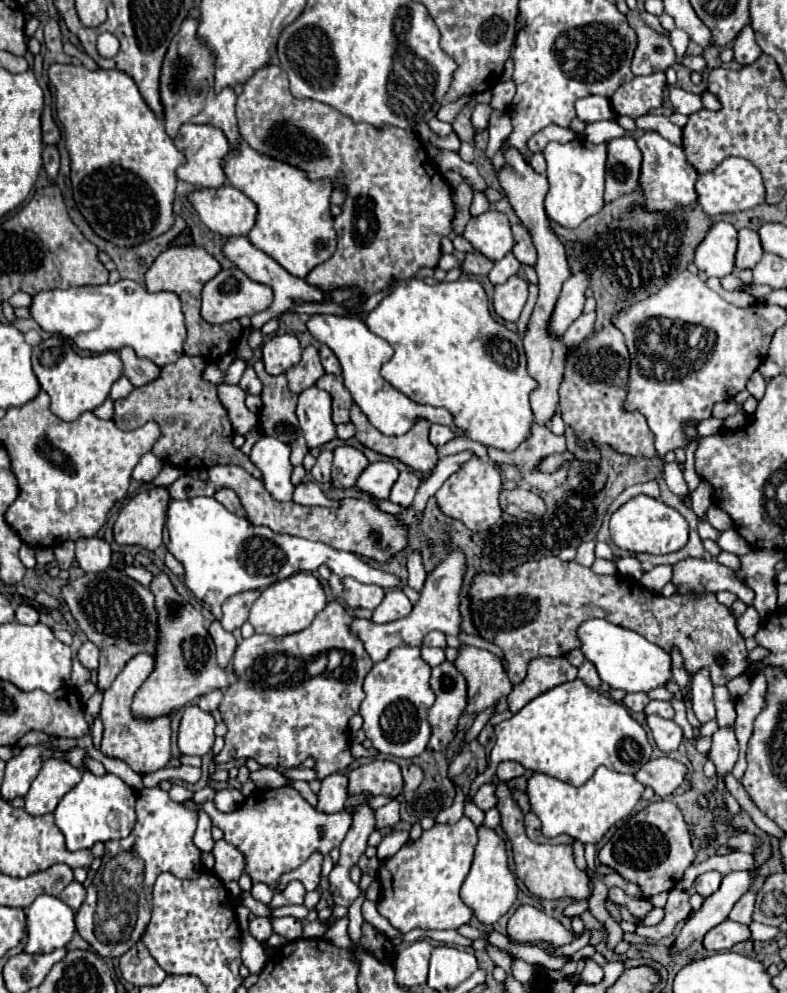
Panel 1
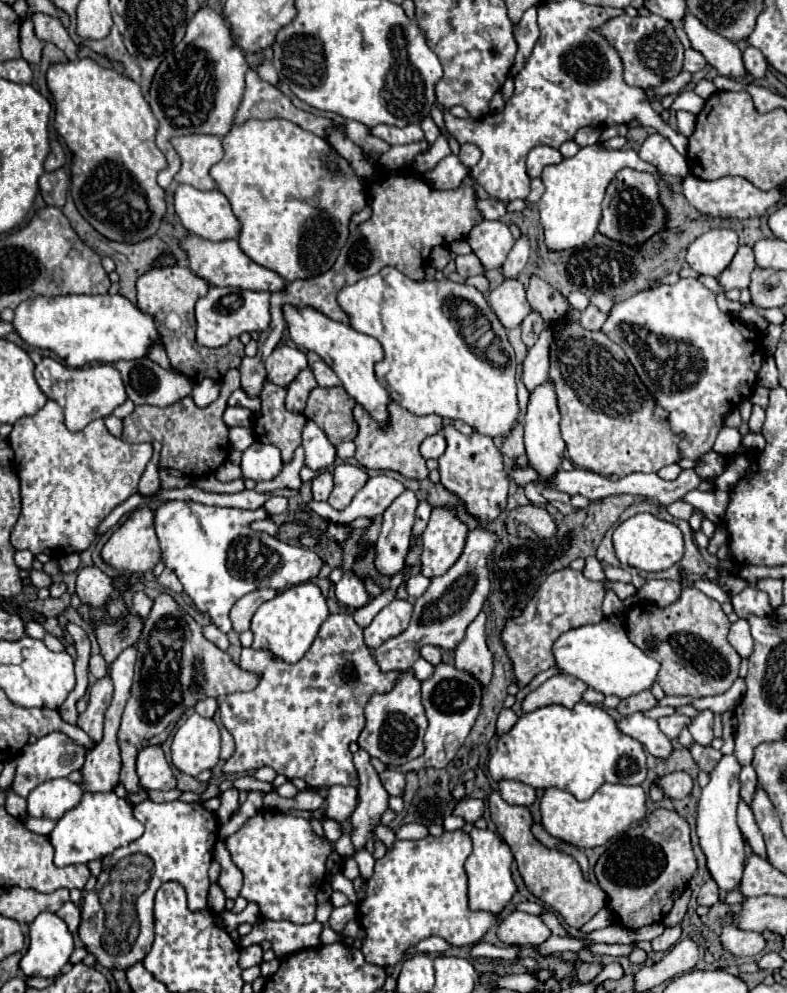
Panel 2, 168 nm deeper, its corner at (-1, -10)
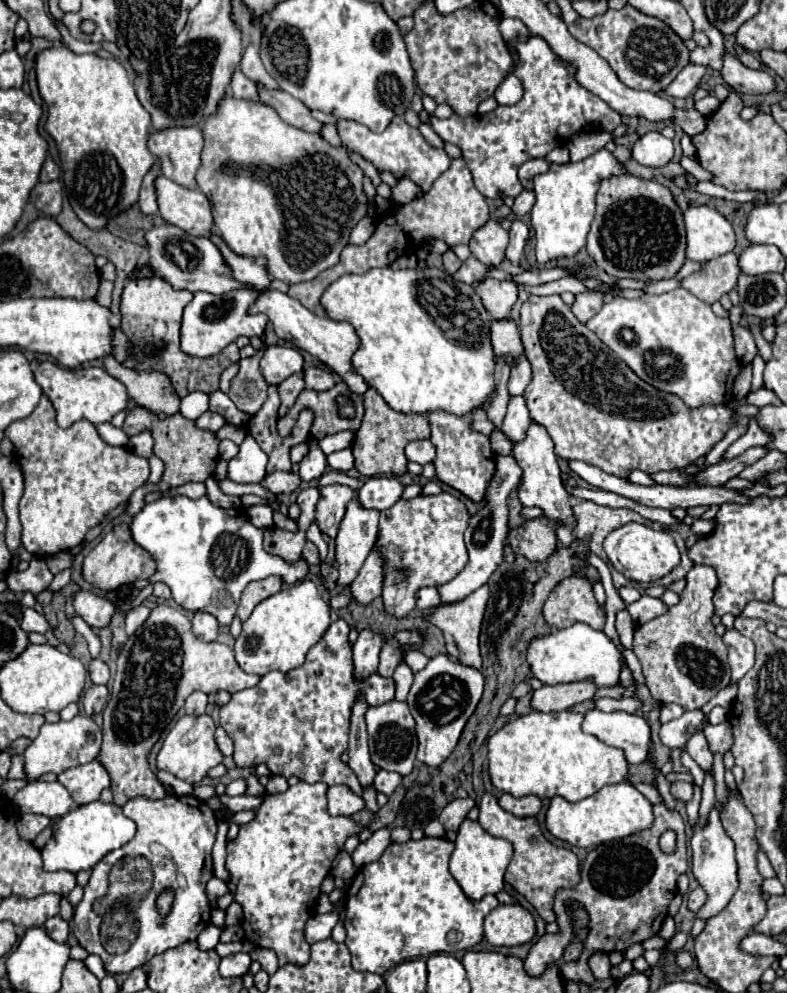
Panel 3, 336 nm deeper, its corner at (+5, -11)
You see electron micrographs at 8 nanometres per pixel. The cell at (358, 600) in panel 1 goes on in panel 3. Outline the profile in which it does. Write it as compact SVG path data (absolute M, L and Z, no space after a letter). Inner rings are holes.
M356 499L350 501L336 537L340 585L350 585L354 581L372 551L378 539L378 515L380 513L376 509L362 509Z

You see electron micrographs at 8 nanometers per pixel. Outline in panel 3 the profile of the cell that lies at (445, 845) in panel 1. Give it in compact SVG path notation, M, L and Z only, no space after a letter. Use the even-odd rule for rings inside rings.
M424 837L420 841L390 843L378 861L372 861L358 869L348 895L346 895L346 947L352 953L352 967L356 971L370 971L384 975L394 965L414 959L428 957L434 953L456 953L460 949L470 949L480 943L484 933L484 919L500 903L494 895L482 901L472 901L464 895L456 879L448 871L450 855L454 853L454 843L448 839Z

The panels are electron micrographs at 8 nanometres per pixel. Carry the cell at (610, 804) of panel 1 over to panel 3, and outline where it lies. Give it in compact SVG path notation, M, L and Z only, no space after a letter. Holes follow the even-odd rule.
M616 783L616 785L604 785L600 791L594 795L578 801L578 803L568 803L562 797L552 797L548 811L546 811L546 827L548 831L570 845L576 847L594 847L604 841L620 839L626 835L632 835L640 829L646 829L652 825L654 815L652 815L652 803L638 793L630 783Z

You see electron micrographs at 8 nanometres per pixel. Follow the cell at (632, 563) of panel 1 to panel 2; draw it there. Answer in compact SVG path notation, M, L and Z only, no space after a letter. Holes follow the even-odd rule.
M648 580L640 590L638 590L638 598L654 604L654 606L670 606L678 600L682 592L682 584L674 582L674 580Z

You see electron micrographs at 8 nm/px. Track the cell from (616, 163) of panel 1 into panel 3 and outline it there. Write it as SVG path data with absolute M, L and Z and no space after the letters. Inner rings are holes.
M618 175L602 181L596 197L596 219L588 233L588 253L618 279L670 279L684 263L684 217L672 193L658 181Z

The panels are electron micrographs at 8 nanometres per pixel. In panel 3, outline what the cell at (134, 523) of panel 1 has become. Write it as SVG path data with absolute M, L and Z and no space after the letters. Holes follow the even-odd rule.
M120 523L120 525L114 525L114 529L108 535L104 535L104 539L86 555L84 565L82 565L82 575L86 581L108 591L108 589L116 589L120 585L132 583L138 577L150 579L154 569L156 569L156 565L154 565L152 555L132 539L130 525Z

